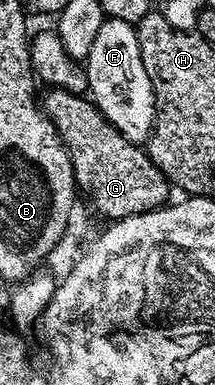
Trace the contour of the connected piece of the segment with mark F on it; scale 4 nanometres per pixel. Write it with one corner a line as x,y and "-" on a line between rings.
105,18
85,60
84,72
89,94
106,121
130,142
145,144
153,132
157,101
140,57
137,28
118,18

